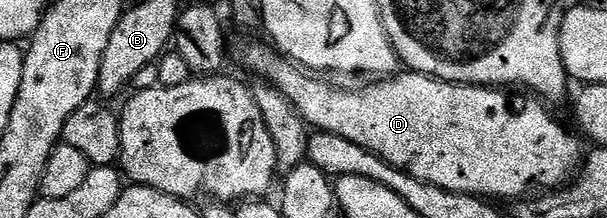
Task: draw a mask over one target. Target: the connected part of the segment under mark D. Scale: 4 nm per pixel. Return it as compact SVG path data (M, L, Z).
M254 44L249 48L249 66L296 107L305 125L321 132L338 134L422 182L430 182L434 186L464 192L470 196L497 196L500 200L516 202L541 190L559 190L565 187L581 167L581 137L575 131L567 132L556 121L555 114L548 109L551 107L543 99L511 100L504 93L507 91L496 86L451 84L411 70L377 79L373 83L376 85L365 92L343 92L342 89L327 84L324 81L327 79L309 74L281 55L275 47L264 44Z

